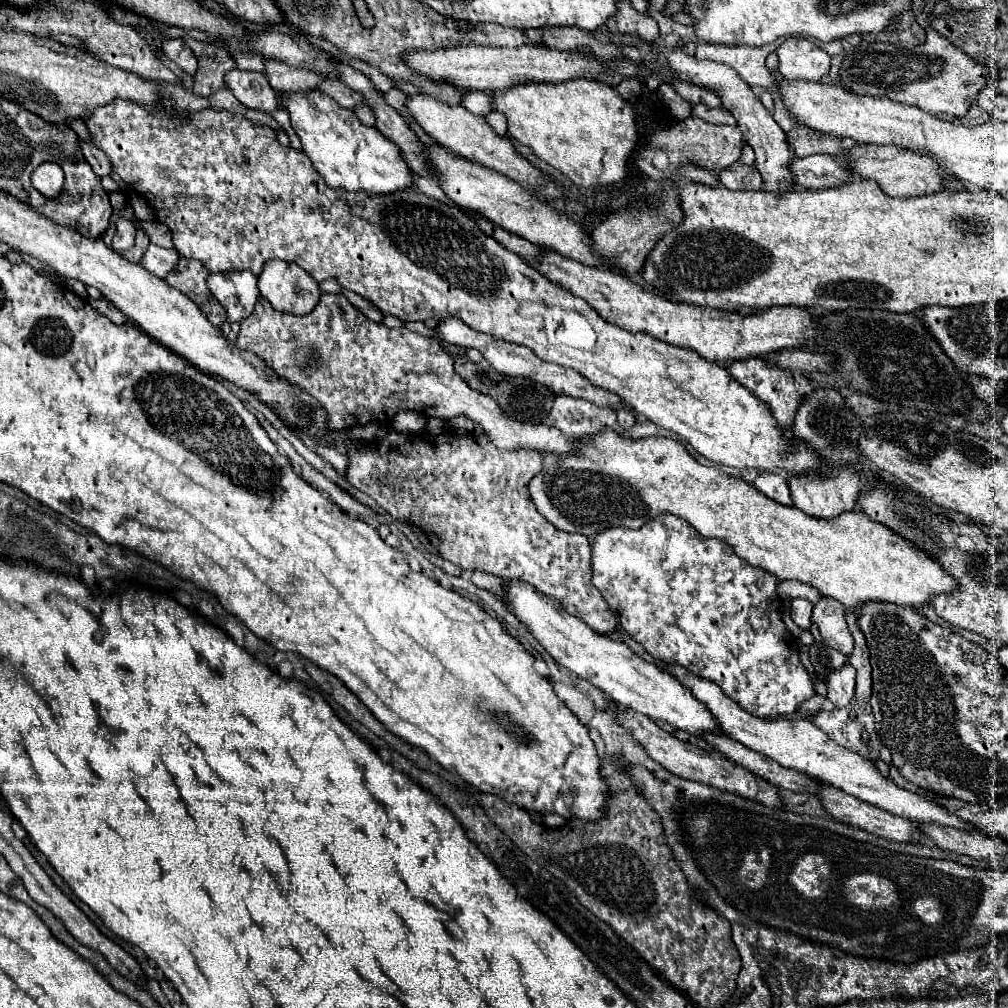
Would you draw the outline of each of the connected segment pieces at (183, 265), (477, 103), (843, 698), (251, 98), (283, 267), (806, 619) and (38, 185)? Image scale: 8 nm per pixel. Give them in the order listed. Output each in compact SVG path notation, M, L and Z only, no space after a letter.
M179 257L177 269L173 269L169 277L165 277L165 283L169 283L173 289L185 293L191 301L195 301L213 325L221 325L225 321L225 309L209 293L207 277L209 271L201 261Z
M467 91L461 97L461 105L473 115L487 115L491 111L491 95L485 91Z
M845 663L839 671L833 671L827 679L827 697L835 707L845 707L855 691L855 667Z
M235 67L225 75L225 85L249 109L259 109L259 111L271 113L279 105L275 91L271 89L271 85L263 73L241 71Z
M271 259L265 263L261 275L257 277L257 287L261 297L283 313L305 315L317 305L321 297L317 281L305 273L299 265Z
M793 599L791 601L791 619L803 631L807 631L811 625L811 607L813 607L813 603L809 603L805 599Z
M41 163L31 177L35 189L39 189L45 197L55 197L57 193L61 193L63 171L57 163Z

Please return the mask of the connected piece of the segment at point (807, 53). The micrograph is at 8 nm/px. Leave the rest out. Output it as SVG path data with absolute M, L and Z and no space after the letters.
M803 37L785 39L779 45L777 55L779 55L779 73L787 79L821 81L821 77L829 71L831 63L831 57L821 47Z

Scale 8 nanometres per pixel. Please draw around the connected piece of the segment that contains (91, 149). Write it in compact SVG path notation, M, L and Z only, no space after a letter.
M81 141L81 147L83 147L83 155L93 165L93 171L99 177L107 177L107 175L113 173L113 165L111 165L109 157L101 149L97 149L93 143L85 143L85 141Z

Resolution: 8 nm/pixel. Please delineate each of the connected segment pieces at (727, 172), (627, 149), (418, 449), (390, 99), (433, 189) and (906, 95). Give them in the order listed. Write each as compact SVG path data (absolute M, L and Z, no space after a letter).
M741 161L733 163L729 169L723 169L721 173L717 173L717 179L723 187L729 187L733 191L757 191L761 189L761 173L751 167L751 165L745 165Z
M569 79L565 83L523 83L493 93L493 111L507 117L507 133L561 171L583 189L611 187L629 175L629 157L639 143L635 109L609 85L595 79Z
M395 429L373 443L365 443L365 451L349 449L347 481L359 491L373 497L387 513L403 523L417 525L441 551L441 557L459 565L461 569L479 569L501 575L503 579L519 579L545 595L559 599L565 611L585 621L597 633L611 633L617 629L617 619L609 611L605 599L591 583L591 547L585 535L571 535L553 527L543 519L533 499L529 497L529 481L541 473L543 455L537 451L497 449L485 435L439 435L439 445L427 433L403 435Z
M393 87L391 91L387 91L387 93L385 93L385 99L387 99L387 103L389 103L395 111L399 111L399 113L405 115L405 117L411 117L409 111L405 109L405 105L403 105L403 101L405 101L405 93L399 91L399 87Z
M415 177L415 187L421 191L421 193L425 193L425 195L429 195L429 197L433 197L433 199L443 199L443 191L439 189L439 183L435 181L435 179L431 179L431 177Z
M931 25L927 27L927 41L923 45L917 45L913 49L897 49L891 43L867 43L861 41L859 47L851 49L845 53L841 69L839 69L839 79L841 85L855 93L855 95L873 95L873 97L887 97L891 101L903 103L903 105L915 105L923 109L925 113L937 115L937 113L947 113L953 117L963 117L969 109L969 105L975 101L977 93L987 85L987 67L981 63L975 63L971 57L961 53L957 47L949 45L945 37L941 37Z

